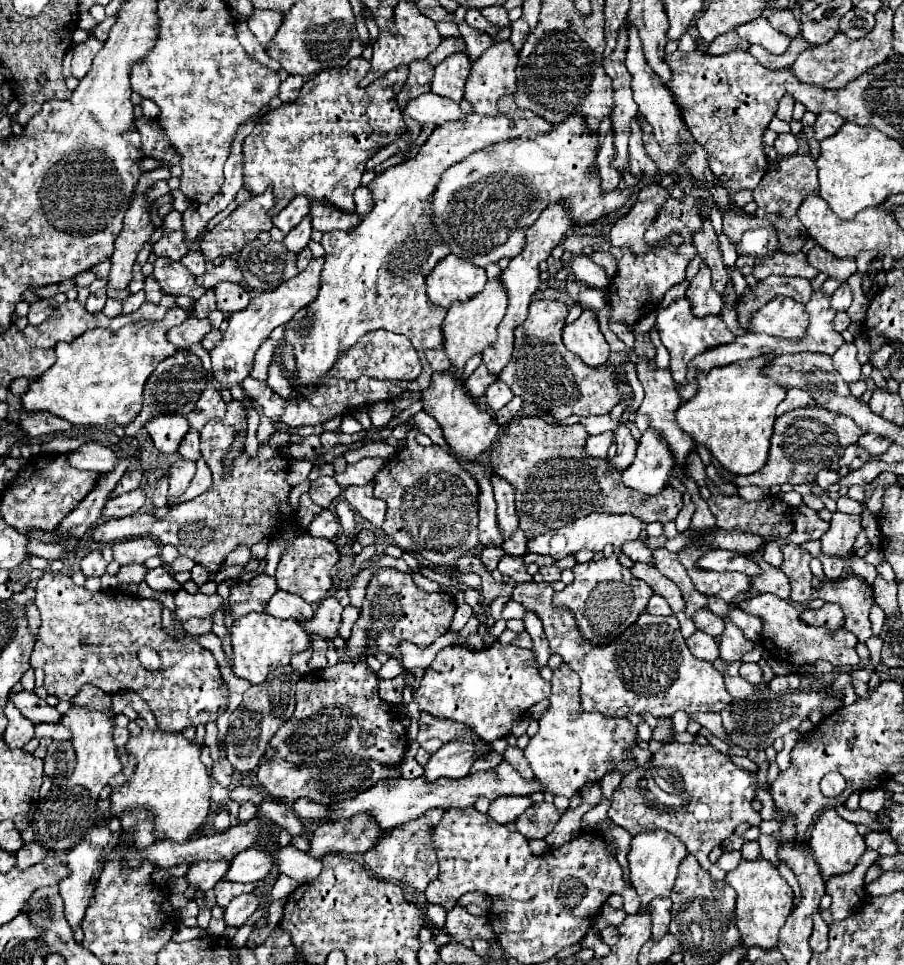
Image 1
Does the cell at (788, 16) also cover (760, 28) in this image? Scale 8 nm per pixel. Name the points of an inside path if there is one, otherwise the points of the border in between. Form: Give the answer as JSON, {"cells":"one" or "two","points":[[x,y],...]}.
{"cells":"two","points":[[766,13],[770,25],[774,27],[776,31],[779,31],[779,34],[784,34],[786,35],[786,37],[790,37],[791,40]]}

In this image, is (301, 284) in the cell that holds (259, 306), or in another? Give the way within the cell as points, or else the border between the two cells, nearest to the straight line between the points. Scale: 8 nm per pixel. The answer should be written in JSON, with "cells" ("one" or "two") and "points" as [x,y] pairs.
{"cells":"one","points":[[275,297]]}

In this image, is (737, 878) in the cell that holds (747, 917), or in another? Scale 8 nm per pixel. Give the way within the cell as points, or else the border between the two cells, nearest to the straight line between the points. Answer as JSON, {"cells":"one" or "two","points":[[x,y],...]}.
{"cells":"one","points":[[750,896]]}

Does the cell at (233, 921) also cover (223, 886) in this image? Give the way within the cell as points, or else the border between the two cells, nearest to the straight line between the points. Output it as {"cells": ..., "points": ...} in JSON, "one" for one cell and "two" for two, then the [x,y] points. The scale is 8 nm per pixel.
{"cells":"two","points":[[224,909],[228,907],[232,899],[235,899],[236,897],[239,897],[243,894],[253,893]]}

